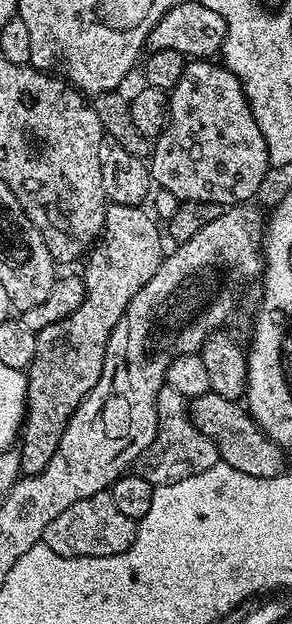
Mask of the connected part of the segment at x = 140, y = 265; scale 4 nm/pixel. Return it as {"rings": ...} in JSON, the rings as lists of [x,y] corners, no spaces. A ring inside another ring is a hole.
{"rings":[[[107,205],[102,236],[85,259],[86,295],[80,308],[64,320],[56,320],[56,324],[48,324],[48,328],[37,331],[36,356],[30,361],[26,379],[26,413],[18,450],[23,475],[39,474],[52,460],[71,416],[88,392],[96,388],[96,380],[100,380],[104,356],[116,324],[124,316],[128,304],[132,304],[132,296],[136,296],[160,268],[164,249],[159,223],[144,211],[142,206]]]}

